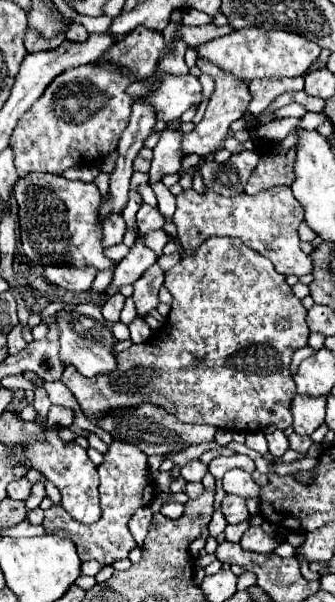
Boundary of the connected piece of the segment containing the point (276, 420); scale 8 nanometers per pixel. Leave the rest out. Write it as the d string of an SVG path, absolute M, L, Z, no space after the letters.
M209 237L197 251L185 253L183 261L177 263L173 269L169 269L165 273L165 287L173 295L171 313L167 315L169 319L165 321L161 331L157 331L157 335L153 335L149 341L145 341L141 345L131 345L127 351L117 353L117 371L101 373L101 377L83 377L81 373L77 373L77 369L73 369L73 365L69 365L69 369L63 371L61 381L71 389L71 393L79 401L81 409L85 409L85 417L91 423L97 423L97 421L101 421L101 417L105 417L105 413L109 413L113 409L139 405L139 403L153 403L153 405L159 405L165 411L173 413L181 423L207 423L207 425L213 425L217 429L245 431L245 433L247 431L261 431L261 429L265 429L269 425L275 425L279 429L287 429L291 425L289 403L291 403L293 395L297 393L295 391L295 383L289 377L289 369L287 367L289 367L289 359L291 359L293 351L308 345L309 327L306 323L307 310L303 307L301 299L297 299L293 295L291 287L285 283L285 275L277 273L269 259L265 259L257 251L249 249L245 243L241 243L237 239L231 239L231 237Z

